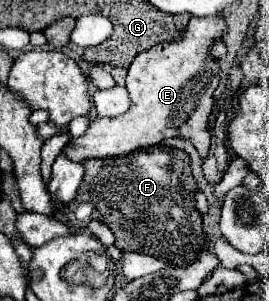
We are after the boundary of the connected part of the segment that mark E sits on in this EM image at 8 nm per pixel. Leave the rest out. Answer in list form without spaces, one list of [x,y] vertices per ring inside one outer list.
[[[191,17],[183,37],[175,43],[161,43],[137,55],[129,67],[125,87],[131,95],[131,107],[119,117],[97,117],[89,129],[69,141],[63,155],[71,161],[123,157],[143,147],[159,145],[167,137],[183,137],[193,141],[201,157],[209,153],[209,121],[213,115],[213,91],[219,83],[219,65],[209,55],[215,39],[227,31],[223,19]]]

